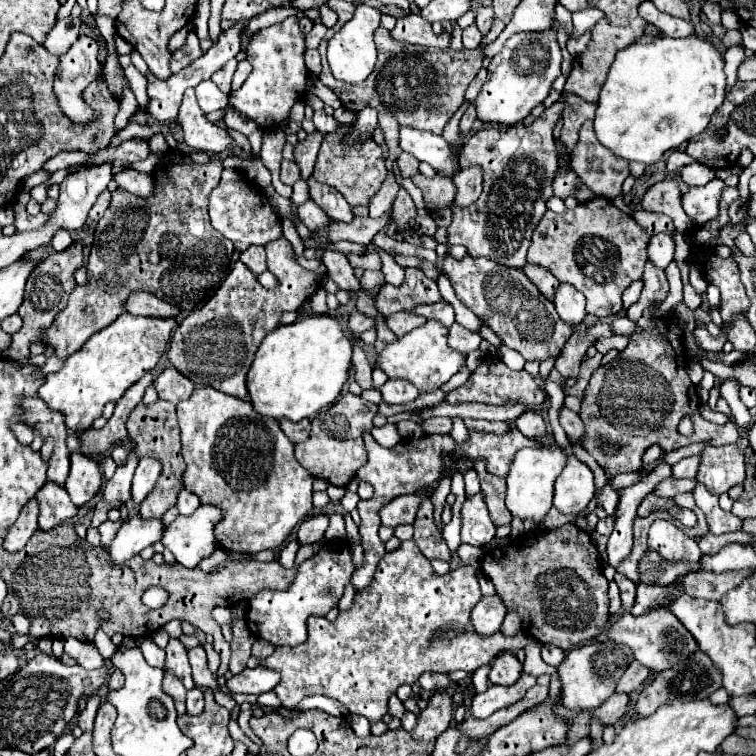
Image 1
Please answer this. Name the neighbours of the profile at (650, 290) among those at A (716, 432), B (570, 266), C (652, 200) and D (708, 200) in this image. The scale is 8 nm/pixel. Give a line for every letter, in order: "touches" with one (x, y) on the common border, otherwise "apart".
A: touches (645, 308)
B: touches (643, 269)
C: apart
D: apart

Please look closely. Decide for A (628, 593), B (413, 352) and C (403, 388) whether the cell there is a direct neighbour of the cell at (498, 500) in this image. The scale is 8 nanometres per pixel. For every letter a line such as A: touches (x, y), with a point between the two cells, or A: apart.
A: apart
B: apart
C: apart

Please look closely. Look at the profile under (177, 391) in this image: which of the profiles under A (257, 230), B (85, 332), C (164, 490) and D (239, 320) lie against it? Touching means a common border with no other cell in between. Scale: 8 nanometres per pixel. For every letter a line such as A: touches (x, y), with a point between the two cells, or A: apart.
A: apart
B: apart
C: touches (168, 401)
D: touches (182, 373)

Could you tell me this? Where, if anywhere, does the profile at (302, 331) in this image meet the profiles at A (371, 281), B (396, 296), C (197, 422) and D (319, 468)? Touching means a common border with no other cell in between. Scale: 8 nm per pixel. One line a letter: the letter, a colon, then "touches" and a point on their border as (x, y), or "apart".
A: apart
B: apart
C: touches (259, 412)
D: touches (327, 406)

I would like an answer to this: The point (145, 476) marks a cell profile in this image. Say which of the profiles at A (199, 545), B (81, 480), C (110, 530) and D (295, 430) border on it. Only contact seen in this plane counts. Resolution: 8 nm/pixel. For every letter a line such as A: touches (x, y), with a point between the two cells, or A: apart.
A: apart
B: apart
C: apart
D: apart

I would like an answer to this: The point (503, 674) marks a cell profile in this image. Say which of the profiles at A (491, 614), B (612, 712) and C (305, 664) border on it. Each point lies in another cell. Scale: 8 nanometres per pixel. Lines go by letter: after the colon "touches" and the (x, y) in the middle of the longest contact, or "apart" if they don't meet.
A: apart
B: apart
C: touches (503, 651)

